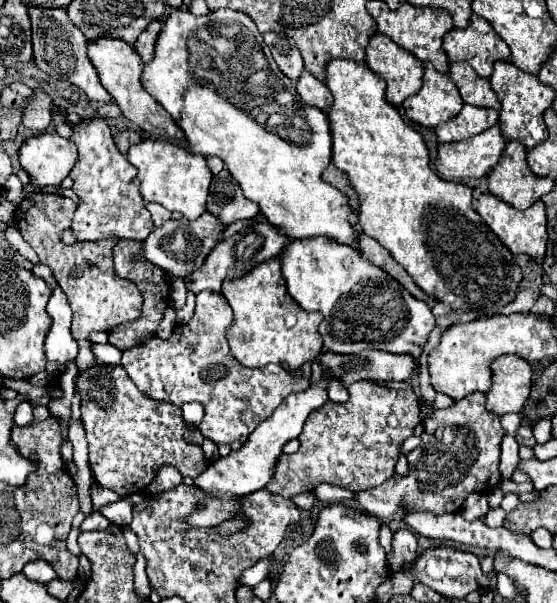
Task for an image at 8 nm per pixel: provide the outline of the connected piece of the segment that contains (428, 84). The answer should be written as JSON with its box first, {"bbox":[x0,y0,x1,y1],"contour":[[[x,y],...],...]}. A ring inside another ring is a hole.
{"bbox":[403,61,463,127],"contour":[[[425,61],[423,87],[419,93],[407,97],[403,107],[411,121],[425,127],[437,127],[461,111],[463,99],[451,77],[447,73],[439,73],[429,61]]]}

